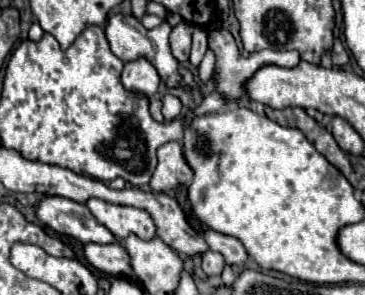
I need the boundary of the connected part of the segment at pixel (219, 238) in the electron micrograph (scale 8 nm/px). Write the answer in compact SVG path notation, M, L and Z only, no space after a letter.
M206 230L204 240L208 242L210 250L224 256L228 266L244 266L248 262L248 252L244 250L244 246L242 246L242 242L238 238Z

